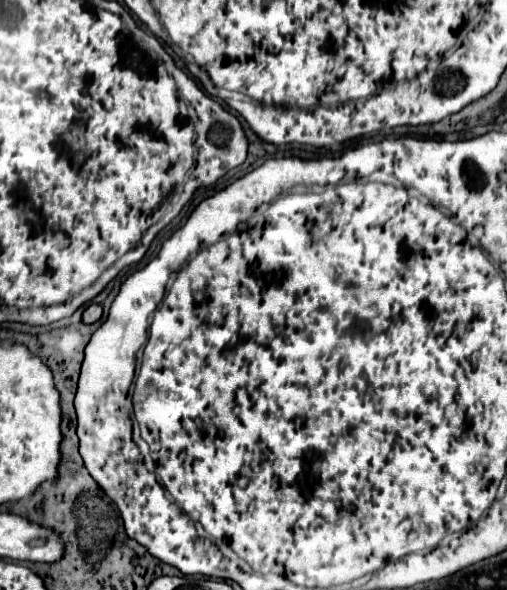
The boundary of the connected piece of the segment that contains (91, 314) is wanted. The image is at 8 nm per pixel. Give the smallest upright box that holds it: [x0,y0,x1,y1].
[82,304,102,324]

